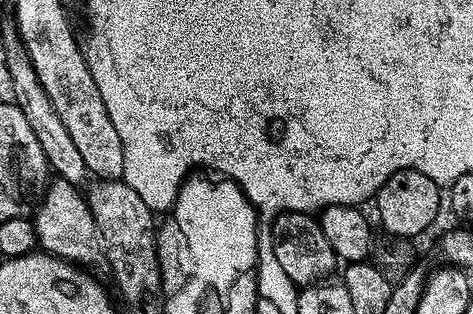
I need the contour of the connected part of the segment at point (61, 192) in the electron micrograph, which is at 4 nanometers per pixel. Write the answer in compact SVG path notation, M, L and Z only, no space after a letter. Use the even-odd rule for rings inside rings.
M54 178L45 188L45 194L35 207L37 242L44 254L53 255L56 259L65 259L78 265L97 262L100 264L103 259L101 234L95 225L88 198L77 191L80 190L74 184L59 178Z

